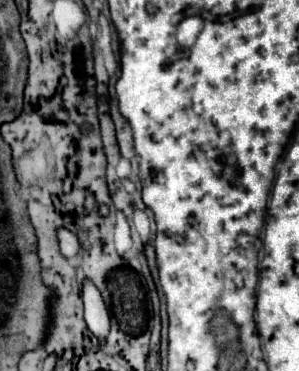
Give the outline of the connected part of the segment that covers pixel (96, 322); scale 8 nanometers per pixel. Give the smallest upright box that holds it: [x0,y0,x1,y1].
[82,281,110,345]

